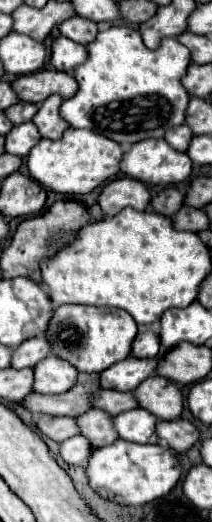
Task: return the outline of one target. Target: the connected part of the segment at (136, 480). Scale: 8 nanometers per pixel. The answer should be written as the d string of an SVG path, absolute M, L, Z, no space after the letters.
M116 440L114 444L96 448L92 452L86 474L90 486L100 496L110 498L122 506L140 506L166 496L182 478L182 464L168 446Z

